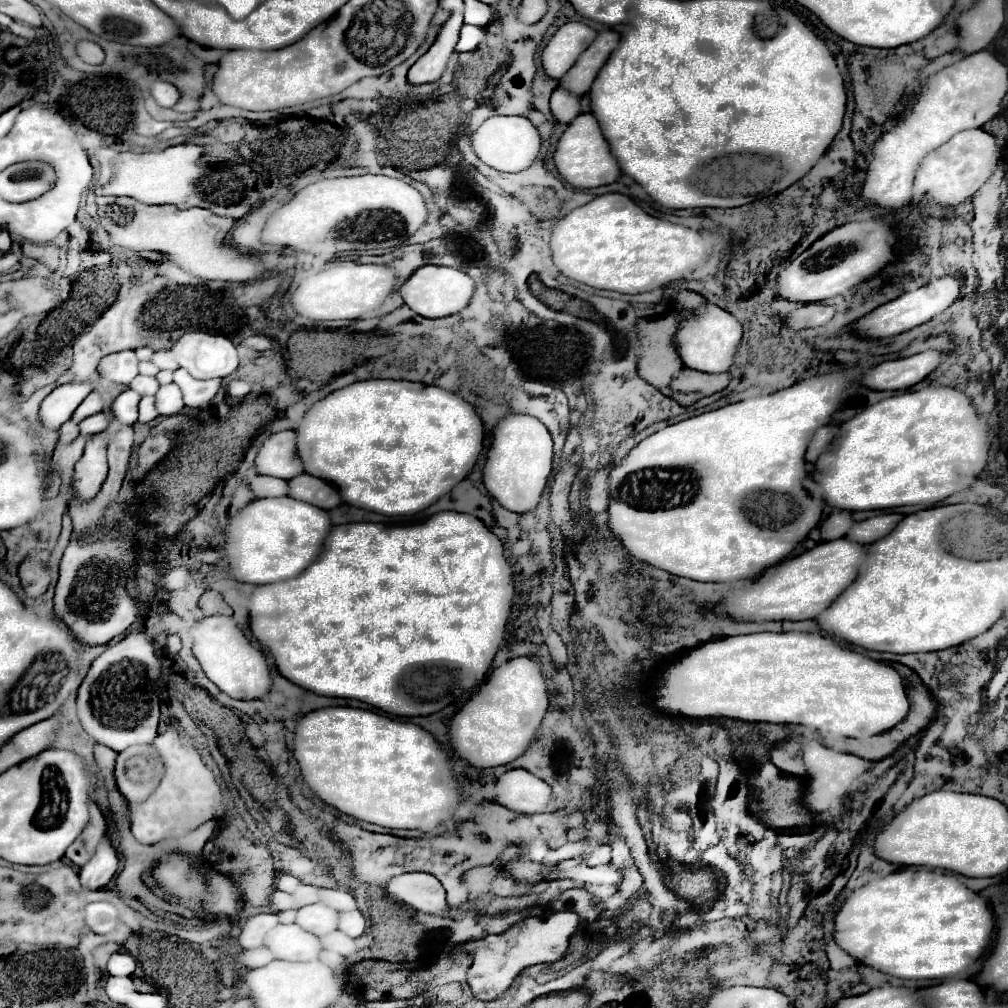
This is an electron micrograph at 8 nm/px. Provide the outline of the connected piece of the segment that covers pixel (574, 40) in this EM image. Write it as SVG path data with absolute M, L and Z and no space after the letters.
M568 22L560 26L542 50L542 66L550 78L562 78L590 46L598 32L582 22Z

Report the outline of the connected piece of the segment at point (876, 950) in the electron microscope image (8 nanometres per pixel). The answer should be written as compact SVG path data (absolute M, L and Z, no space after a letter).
M904 868L904 870L898 870L898 872L892 872L884 878L878 878L878 880L872 880L860 888L856 888L852 894L846 896L846 900L842 902L840 910L836 912L834 916L834 942L844 950L848 952L852 958L856 958L858 962L874 968L874 970L880 970L884 974L890 974L890 976L896 976L896 978L904 978L904 980L940 980L940 978L950 978L950 976L956 976L958 972L966 970L968 966L972 966L980 956L982 952L986 950L988 942L990 942L990 936L992 936L992 912L986 904L986 900L968 890L954 874L942 874L942 872L934 872L934 870L916 870L912 872L910 868Z

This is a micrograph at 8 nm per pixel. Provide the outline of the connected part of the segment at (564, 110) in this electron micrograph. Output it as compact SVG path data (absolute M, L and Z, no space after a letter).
M556 88L550 98L550 110L560 124L570 124L580 114L580 98L568 96L566 90Z

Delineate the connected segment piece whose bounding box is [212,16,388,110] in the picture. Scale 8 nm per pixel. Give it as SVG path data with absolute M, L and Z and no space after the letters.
M336 16L336 32L328 26L328 20L310 30L302 40L274 50L232 50L226 52L212 80L212 90L222 104L242 108L242 110L278 110L288 106L306 104L318 98L326 98L342 92L350 84L358 82L366 76L378 76L388 70L386 66L366 66L356 60L346 44L342 42L342 34L348 30L352 20L340 20Z

